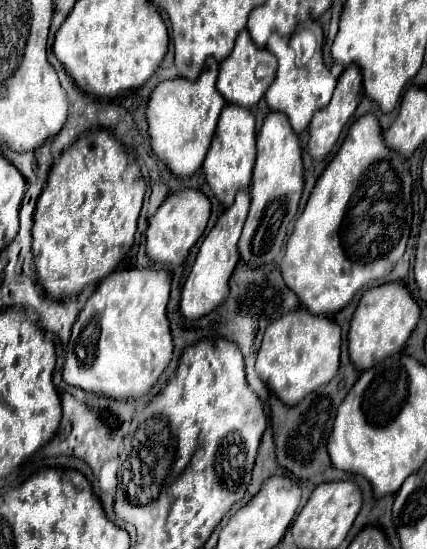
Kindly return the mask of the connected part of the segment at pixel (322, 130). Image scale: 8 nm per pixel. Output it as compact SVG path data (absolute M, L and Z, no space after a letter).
M348 66L338 78L338 86L334 90L330 104L316 112L310 122L308 152L314 160L324 160L332 152L342 128L354 114L360 96L362 96L360 68Z

